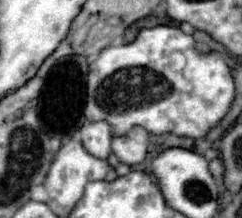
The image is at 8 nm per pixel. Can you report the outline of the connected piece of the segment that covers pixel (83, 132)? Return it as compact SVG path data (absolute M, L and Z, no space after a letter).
M106 121L84 123L80 127L80 141L84 143L86 151L92 153L94 157L108 159L108 155L110 155L110 141L112 141L110 125Z

